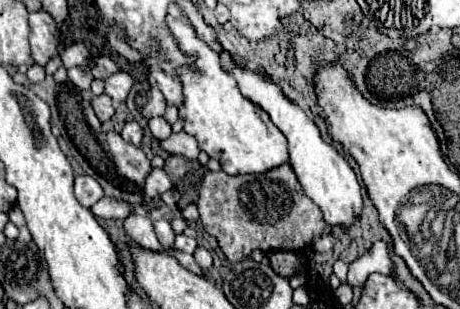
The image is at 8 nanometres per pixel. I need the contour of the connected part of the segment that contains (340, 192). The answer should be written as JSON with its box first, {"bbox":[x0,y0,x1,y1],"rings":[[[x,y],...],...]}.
{"bbox":[222,51,362,229],"rings":[[[222,51],[222,67],[234,75],[242,95],[248,97],[250,101],[254,101],[256,105],[260,105],[270,115],[272,123],[288,139],[288,145],[290,145],[290,165],[296,171],[298,181],[300,181],[304,193],[322,209],[324,221],[330,227],[334,227],[334,225],[338,225],[342,229],[352,227],[352,223],[362,213],[362,193],[360,193],[358,179],[356,179],[352,167],[346,163],[346,159],[330,143],[326,143],[320,137],[320,131],[314,125],[314,121],[310,121],[306,117],[306,113],[298,105],[288,101],[282,95],[282,91],[280,91],[280,87],[276,83],[268,81],[260,73],[254,73],[250,69],[234,63],[232,57],[226,51]]]}

